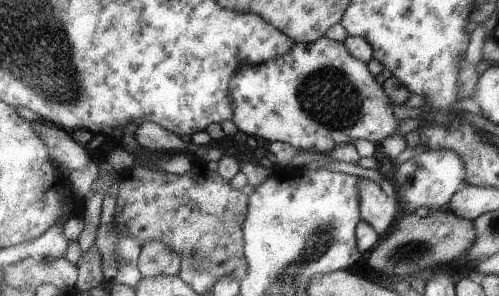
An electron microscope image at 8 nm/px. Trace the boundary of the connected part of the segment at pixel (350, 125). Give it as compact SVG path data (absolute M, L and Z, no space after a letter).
M326 36L314 43L298 43L293 51L278 59L240 67L232 79L230 93L236 104L233 122L238 130L263 141L289 143L299 150L317 150L326 154L336 146L351 144L359 139L380 145L399 130L400 119L395 116L395 105L383 85L377 84L367 63L355 58L345 43L338 43Z

